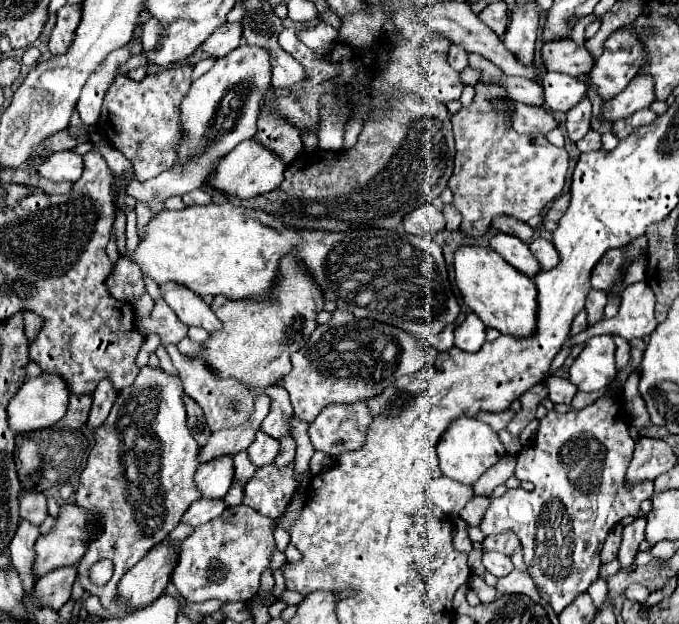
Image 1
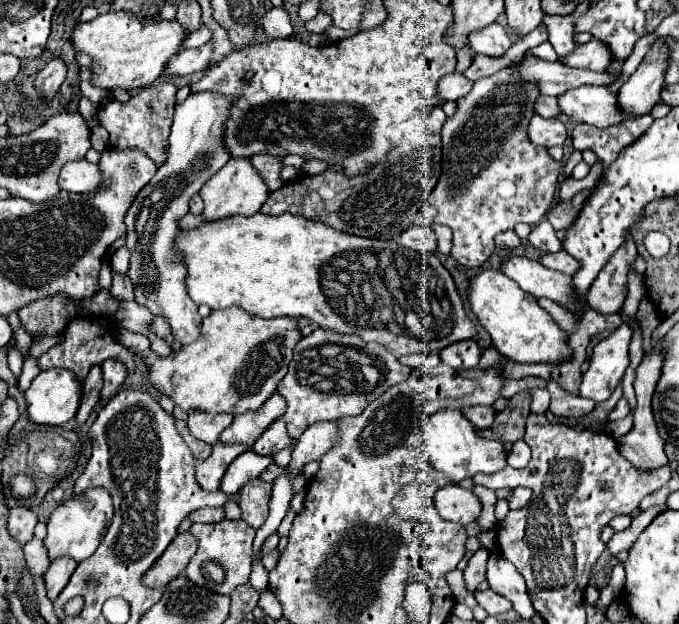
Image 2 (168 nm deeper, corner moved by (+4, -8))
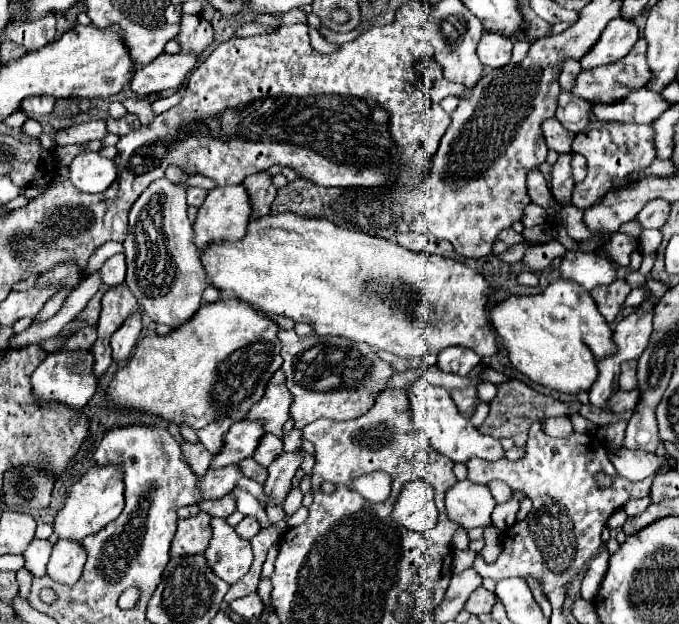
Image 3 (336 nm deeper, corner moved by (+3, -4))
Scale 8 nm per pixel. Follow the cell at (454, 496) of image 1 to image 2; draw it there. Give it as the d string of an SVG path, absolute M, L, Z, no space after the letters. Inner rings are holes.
M459 484L441 488L435 494L435 508L441 518L465 526L477 522L477 518L481 516L481 500L471 490L465 490Z

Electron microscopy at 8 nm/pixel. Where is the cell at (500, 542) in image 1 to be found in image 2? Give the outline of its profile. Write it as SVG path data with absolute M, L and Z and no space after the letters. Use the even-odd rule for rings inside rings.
M481 548L481 550L477 550L477 552L471 556L467 568L463 570L463 574L465 574L465 588L467 588L469 592L475 592L477 586L485 580L487 560L489 560L489 550L487 550L487 548Z

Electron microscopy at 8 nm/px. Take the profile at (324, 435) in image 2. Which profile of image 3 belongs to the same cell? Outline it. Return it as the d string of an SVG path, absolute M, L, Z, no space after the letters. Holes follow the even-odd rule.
M298 448L294 452L284 452L282 456L278 456L278 460L270 464L268 468L270 474L268 480L264 482L264 490L276 498L276 504L280 504L290 492L290 480L302 466L302 456L304 456L304 448Z

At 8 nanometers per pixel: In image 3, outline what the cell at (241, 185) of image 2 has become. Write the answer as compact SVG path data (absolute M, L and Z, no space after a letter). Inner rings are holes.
M242 184L214 188L208 192L204 204L198 208L198 218L194 222L194 244L198 246L198 250L202 250L210 242L240 240L246 232L248 220L250 220L250 196L246 196L246 188L242 188Z

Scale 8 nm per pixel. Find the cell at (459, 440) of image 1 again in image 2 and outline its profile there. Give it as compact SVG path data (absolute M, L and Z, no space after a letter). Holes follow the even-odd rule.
M439 410L429 414L421 426L423 444L431 456L433 466L447 474L455 484L475 474L495 474L507 466L507 452L501 442L477 436L477 428L459 410Z

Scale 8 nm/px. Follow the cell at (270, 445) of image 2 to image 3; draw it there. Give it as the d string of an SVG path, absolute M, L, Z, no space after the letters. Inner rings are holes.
M264 434L256 452L254 452L254 460L262 466L268 466L280 454L282 454L282 440L274 434Z

